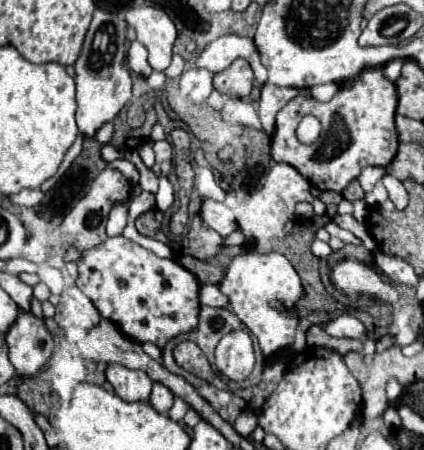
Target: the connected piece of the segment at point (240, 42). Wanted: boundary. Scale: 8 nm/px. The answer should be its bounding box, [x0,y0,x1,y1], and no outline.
[195,35,267,83]

